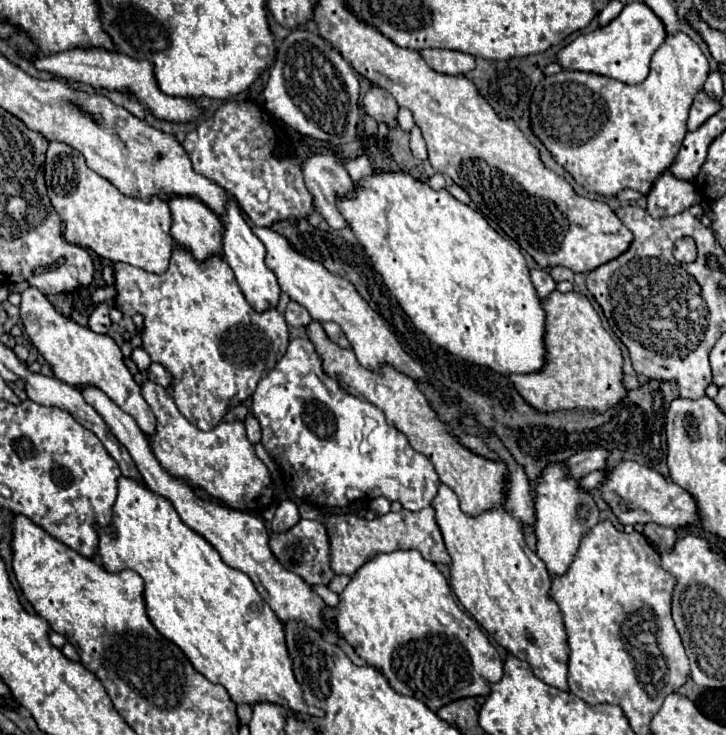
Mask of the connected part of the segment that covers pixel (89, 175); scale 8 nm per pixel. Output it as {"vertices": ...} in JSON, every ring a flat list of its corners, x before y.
{"vertices":[[50,141,48,151,46,151,44,173,46,173,48,197,64,223,64,237,70,243,92,249,96,255,106,257,112,263,116,263,116,261,130,263,130,265,140,267,150,273,164,273,168,269,174,239,170,235,170,209,164,199,152,197,150,201,144,201,140,197,128,197,128,195,120,193,108,179,104,179,98,173,94,173,92,169,88,169,82,153,78,153,76,149,68,147,60,141]]}

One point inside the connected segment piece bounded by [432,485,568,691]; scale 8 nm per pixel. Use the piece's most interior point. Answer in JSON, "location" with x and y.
{"location":[500,581]}

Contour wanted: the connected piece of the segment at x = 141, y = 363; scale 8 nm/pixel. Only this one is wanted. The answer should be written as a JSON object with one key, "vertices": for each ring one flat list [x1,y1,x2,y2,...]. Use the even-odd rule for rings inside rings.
{"vertices":[[136,347,136,349,132,351,132,359,134,359,134,363,138,365,138,369,140,369,140,371,148,369,148,367,150,367,150,363,152,363,150,355,148,355,142,347]]}

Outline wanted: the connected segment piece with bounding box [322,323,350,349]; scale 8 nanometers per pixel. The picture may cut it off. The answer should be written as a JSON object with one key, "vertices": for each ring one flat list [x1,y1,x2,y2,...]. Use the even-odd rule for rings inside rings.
{"vertices":[[324,323,322,327,324,327,326,335,330,337,330,341,334,341,336,345,340,345,340,347,344,347,344,349,350,347,350,341,346,339,346,335,342,333,342,329,340,329,336,323]]}

